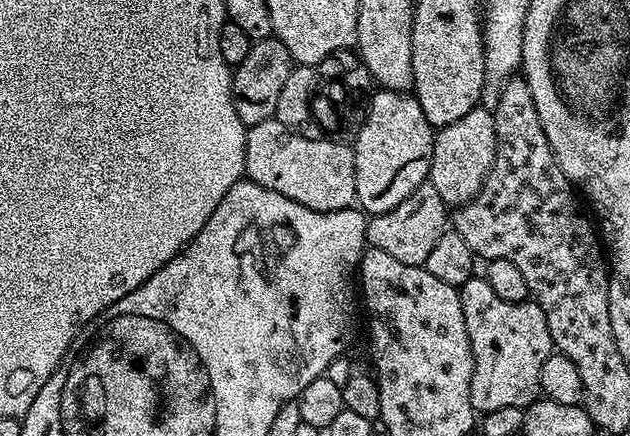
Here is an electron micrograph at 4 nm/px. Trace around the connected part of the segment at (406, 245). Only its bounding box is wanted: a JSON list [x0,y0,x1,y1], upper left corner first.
[366,181,447,267]

